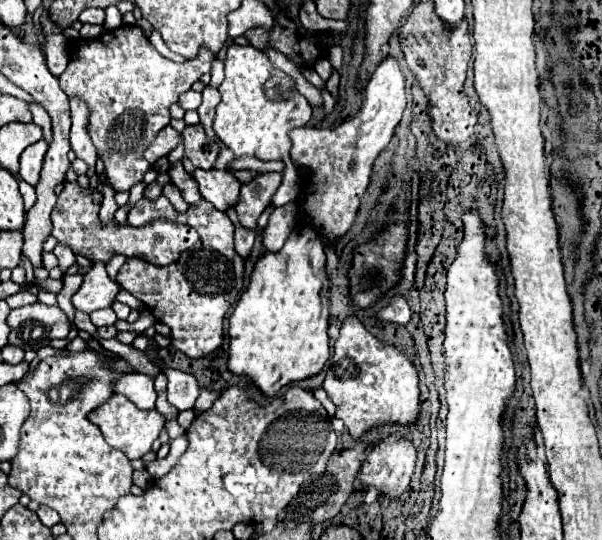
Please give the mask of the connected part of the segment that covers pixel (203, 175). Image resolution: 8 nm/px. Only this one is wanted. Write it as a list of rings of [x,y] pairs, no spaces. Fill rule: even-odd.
[[[198,170],[196,180],[200,184],[200,194],[214,204],[216,210],[228,212],[240,202],[240,182],[226,170]]]

